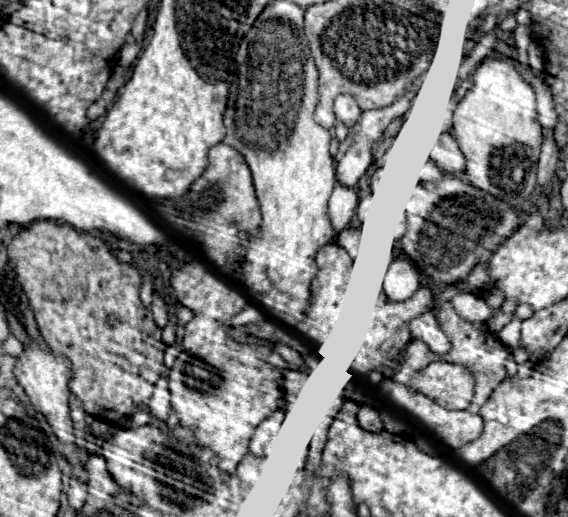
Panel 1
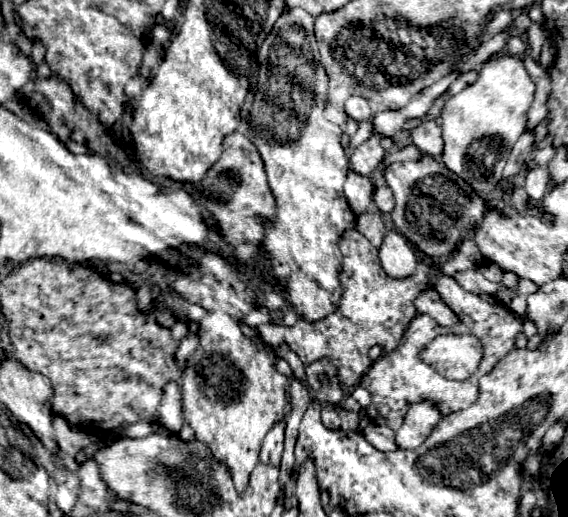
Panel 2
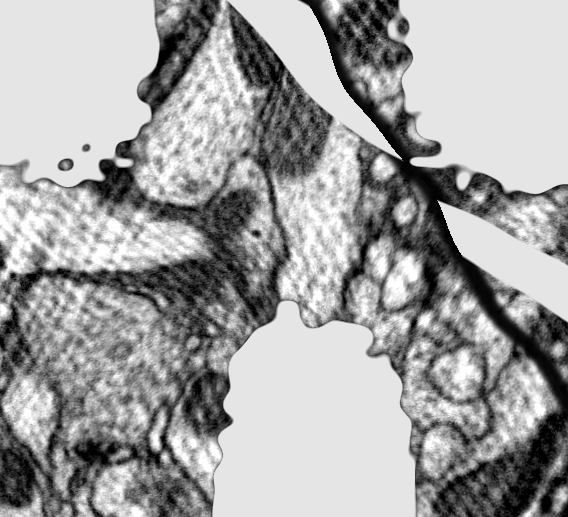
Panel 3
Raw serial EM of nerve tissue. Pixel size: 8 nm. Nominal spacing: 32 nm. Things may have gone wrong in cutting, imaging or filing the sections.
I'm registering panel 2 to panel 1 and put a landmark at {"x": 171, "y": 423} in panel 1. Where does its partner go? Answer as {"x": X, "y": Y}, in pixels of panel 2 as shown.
{"x": 185, "y": 433}

